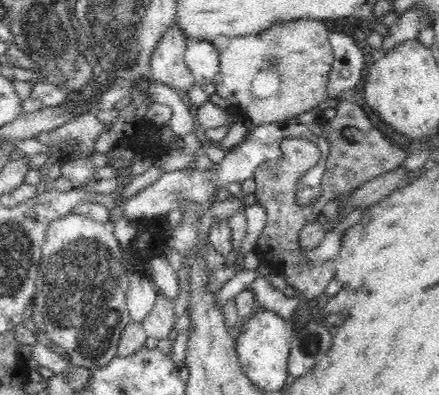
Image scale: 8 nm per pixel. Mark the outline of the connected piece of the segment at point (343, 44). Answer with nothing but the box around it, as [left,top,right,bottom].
[327,31,365,103]

